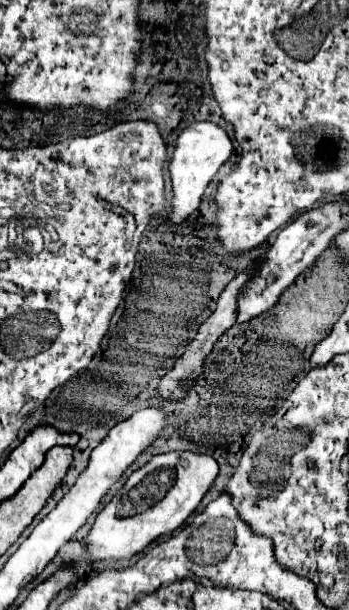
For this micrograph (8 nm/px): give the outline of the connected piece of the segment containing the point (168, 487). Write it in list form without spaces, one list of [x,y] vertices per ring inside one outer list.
[[[185,450],[153,456],[145,466],[141,466],[127,478],[125,486],[97,514],[85,538],[85,562],[95,564],[131,558],[133,554],[143,552],[155,538],[177,530],[199,506],[217,474],[219,464],[207,454]]]

